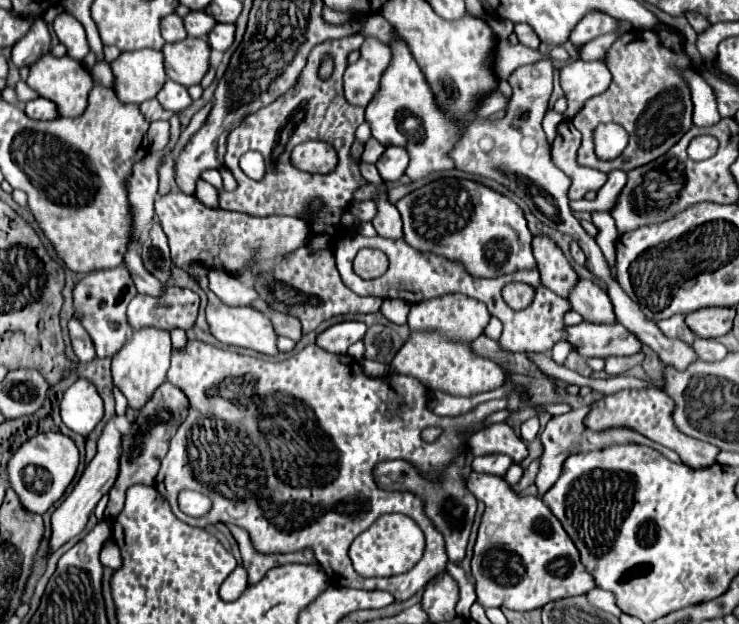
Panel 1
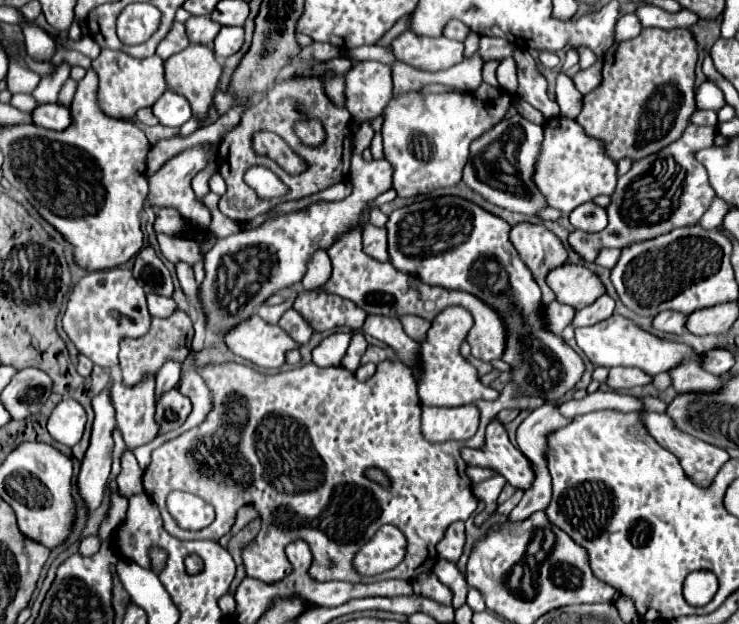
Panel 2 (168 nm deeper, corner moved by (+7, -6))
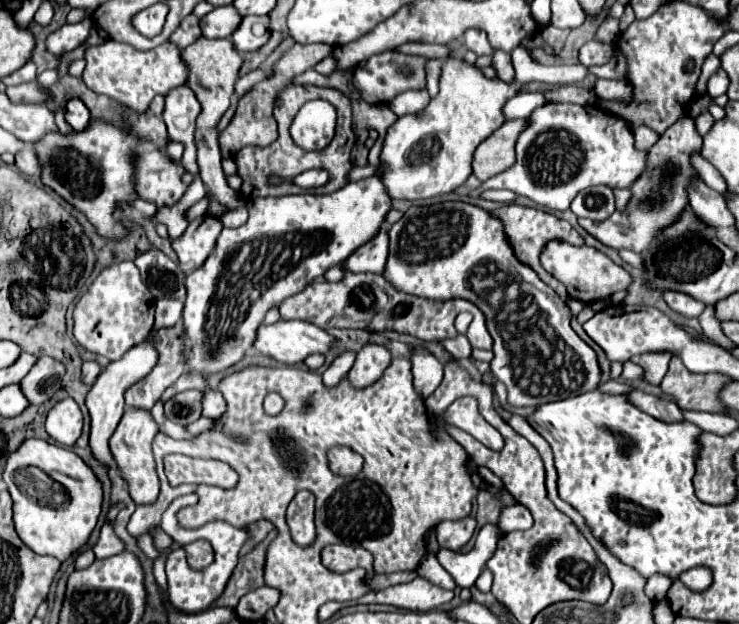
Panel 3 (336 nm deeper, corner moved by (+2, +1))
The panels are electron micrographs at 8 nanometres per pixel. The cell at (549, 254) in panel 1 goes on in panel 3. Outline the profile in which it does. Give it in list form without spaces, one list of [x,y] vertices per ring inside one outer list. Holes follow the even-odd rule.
[[[504,205],[504,207],[496,209],[496,211],[492,211],[492,215],[500,217],[500,219],[504,221],[504,229],[506,229],[508,241],[510,241],[510,245],[512,245],[516,257],[518,257],[524,265],[532,267],[532,269],[538,273],[538,277],[540,277],[548,287],[552,287],[552,289],[560,295],[562,301],[566,301],[566,299],[568,299],[568,293],[566,293],[564,285],[562,285],[560,281],[556,281],[554,277],[550,277],[550,275],[544,271],[544,267],[540,265],[540,253],[542,253],[542,249],[544,249],[550,241],[564,241],[564,243],[568,243],[568,245],[584,245],[584,239],[576,233],[576,229],[572,229],[568,221],[558,219],[556,215],[550,215],[550,213],[532,209],[532,207],[520,207],[520,205]]]

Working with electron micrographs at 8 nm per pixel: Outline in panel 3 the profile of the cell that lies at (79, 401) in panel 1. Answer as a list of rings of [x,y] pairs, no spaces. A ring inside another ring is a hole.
[[[66,397],[66,399],[58,401],[48,411],[46,431],[52,439],[56,439],[58,443],[62,443],[66,447],[72,447],[76,443],[76,439],[82,433],[82,425],[84,425],[82,411],[72,397]]]

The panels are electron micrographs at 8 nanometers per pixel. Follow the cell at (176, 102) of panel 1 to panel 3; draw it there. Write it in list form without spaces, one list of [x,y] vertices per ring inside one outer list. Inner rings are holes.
[[[188,85],[174,87],[166,95],[166,105],[164,105],[164,123],[168,127],[168,135],[172,141],[182,141],[186,145],[186,151],[182,155],[182,165],[190,173],[198,177],[198,165],[196,165],[196,145],[194,145],[194,121],[200,113],[200,103],[192,89]]]

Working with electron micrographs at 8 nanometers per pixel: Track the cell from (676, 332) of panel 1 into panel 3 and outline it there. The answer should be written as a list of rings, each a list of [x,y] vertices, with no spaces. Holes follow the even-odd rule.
[[[664,293],[664,301],[668,303],[668,307],[684,317],[700,317],[700,313],[704,311],[706,305],[702,305],[700,301],[694,301],[690,297],[684,297],[682,293]]]

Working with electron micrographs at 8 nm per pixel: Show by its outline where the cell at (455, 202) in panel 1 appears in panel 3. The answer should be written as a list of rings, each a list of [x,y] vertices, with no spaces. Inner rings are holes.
[[[446,201],[410,207],[402,219],[390,227],[388,235],[390,255],[384,277],[396,289],[440,301],[462,297],[478,305],[478,309],[486,315],[486,325],[494,339],[494,359],[490,367],[496,379],[506,385],[510,405],[542,405],[598,387],[600,369],[596,353],[572,331],[572,313],[568,305],[546,283],[542,283],[534,271],[516,259],[504,231],[504,223],[498,217],[464,201]]]

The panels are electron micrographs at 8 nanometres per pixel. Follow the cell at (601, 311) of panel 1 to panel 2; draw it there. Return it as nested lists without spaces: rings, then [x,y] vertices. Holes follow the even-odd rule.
[[[561,264],[547,274],[547,284],[555,292],[561,304],[569,304],[575,310],[593,304],[605,294],[605,286],[599,276],[583,264]]]

